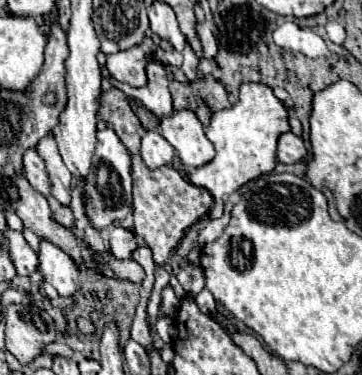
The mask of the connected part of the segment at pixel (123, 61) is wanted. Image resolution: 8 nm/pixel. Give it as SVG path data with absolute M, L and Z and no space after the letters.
M145 38L143 44L133 46L131 50L109 54L107 70L117 82L141 88L147 84L147 76L145 76L145 66L149 62L147 52L155 52L155 50L157 50L157 46L153 44L153 40Z

